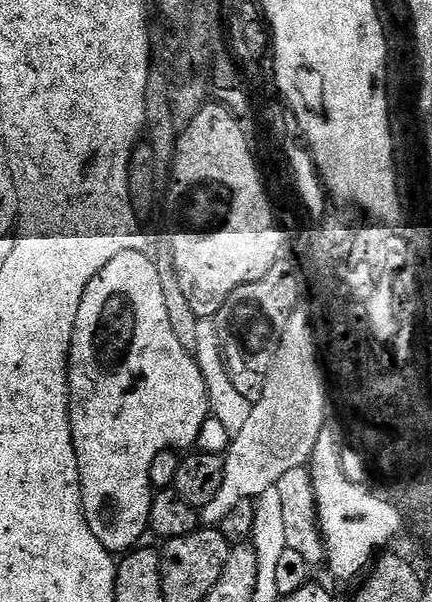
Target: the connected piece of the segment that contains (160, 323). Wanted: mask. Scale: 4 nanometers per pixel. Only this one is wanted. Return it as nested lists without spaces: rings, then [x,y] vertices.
[[[145,251],[119,253],[115,261],[107,261],[107,265],[103,265],[103,269],[99,269],[99,273],[91,277],[83,293],[83,301],[79,301],[79,317],[75,321],[75,333],[69,350],[69,420],[81,478],[81,500],[91,533],[99,537],[99,541],[110,553],[118,553],[117,551],[128,553],[134,550],[144,540],[141,538],[149,531],[151,501],[155,494],[149,482],[151,461],[155,461],[155,457],[164,451],[189,446],[192,448],[202,438],[200,435],[205,427],[205,418],[208,420],[210,415],[207,385],[204,383],[203,373],[194,356],[179,345],[178,338],[171,329],[170,318],[167,317],[166,298],[163,297],[162,292],[162,282],[159,281],[159,272],[152,258]]]

